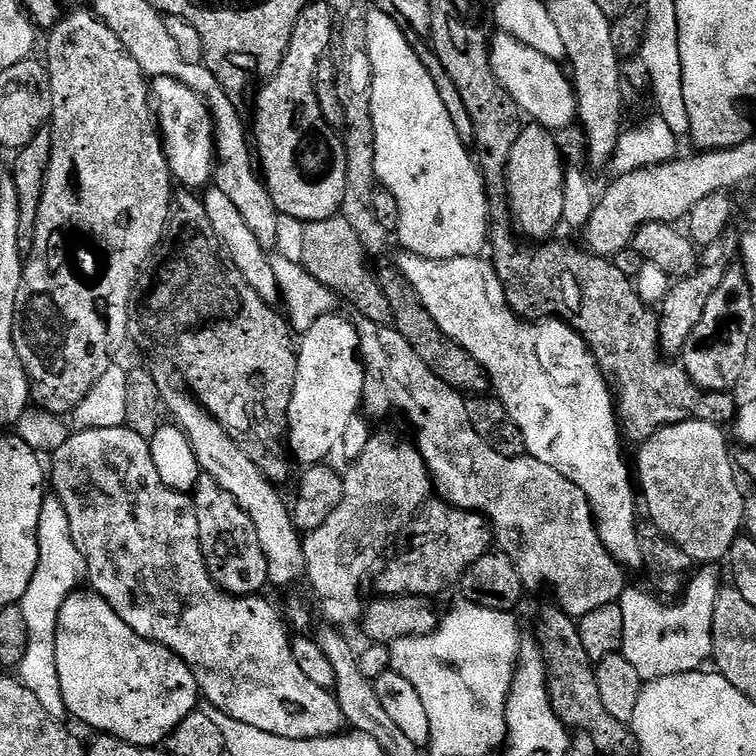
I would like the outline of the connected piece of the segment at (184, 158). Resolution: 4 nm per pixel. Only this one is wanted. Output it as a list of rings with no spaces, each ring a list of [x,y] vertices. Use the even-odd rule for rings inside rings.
[[[155,77],[151,81],[150,91],[173,181],[188,190],[207,189],[213,183],[218,163],[214,125],[208,105],[198,94],[194,94],[194,90],[190,90],[190,86],[174,78]]]

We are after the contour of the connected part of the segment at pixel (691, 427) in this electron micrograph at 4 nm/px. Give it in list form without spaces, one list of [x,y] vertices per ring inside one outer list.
[[[687,420],[684,423],[676,423],[670,427],[664,427],[662,430],[655,432],[648,440],[641,443],[640,456],[638,458],[638,468],[640,470],[640,480],[642,482],[642,496],[648,502],[649,519],[651,523],[658,526],[664,536],[669,537],[679,548],[685,551],[686,555],[696,564],[716,564],[718,560],[724,560],[736,540],[740,538],[743,531],[745,507],[743,505],[741,488],[737,484],[735,461],[732,450],[729,450],[725,432],[719,425],[707,423],[705,420]]]

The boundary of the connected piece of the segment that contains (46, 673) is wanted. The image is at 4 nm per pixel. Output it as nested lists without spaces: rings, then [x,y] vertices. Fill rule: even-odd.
[[[52,498],[52,588],[30,589],[30,601],[32,600],[32,608],[30,607],[30,647],[26,666],[19,669],[18,678],[24,683],[26,690],[30,690],[30,694],[34,694],[34,698],[38,698],[38,702],[42,702],[46,714],[50,714],[50,718],[55,720],[67,721],[69,719],[68,707],[62,698],[62,682],[58,682],[58,662],[56,661],[58,614],[62,610],[66,598],[85,583],[87,574],[86,562],[82,558],[78,546],[74,546],[74,538],[70,534],[70,518],[66,518],[66,506],[62,506],[60,500]]]

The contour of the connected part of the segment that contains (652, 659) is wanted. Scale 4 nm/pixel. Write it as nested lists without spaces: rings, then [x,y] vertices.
[[[712,566],[701,567],[683,589],[679,597],[680,604],[672,604],[669,608],[662,601],[632,587],[620,596],[618,603],[624,623],[622,655],[626,662],[630,662],[630,666],[634,666],[634,670],[638,670],[641,681],[666,678],[670,674],[699,672],[707,665],[704,663],[709,663],[712,655],[714,602],[718,602],[722,587],[720,576],[715,570]]]

